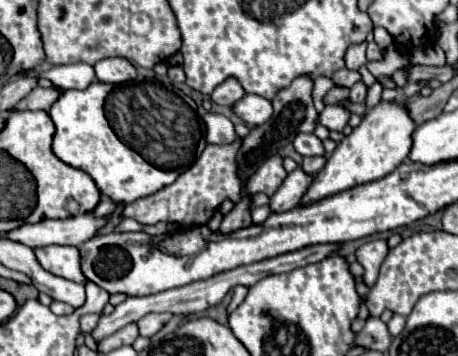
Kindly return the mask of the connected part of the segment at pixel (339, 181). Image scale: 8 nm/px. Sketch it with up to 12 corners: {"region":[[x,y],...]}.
{"region":[[379,102],[329,154],[303,194],[313,204],[387,176],[415,122]]}

